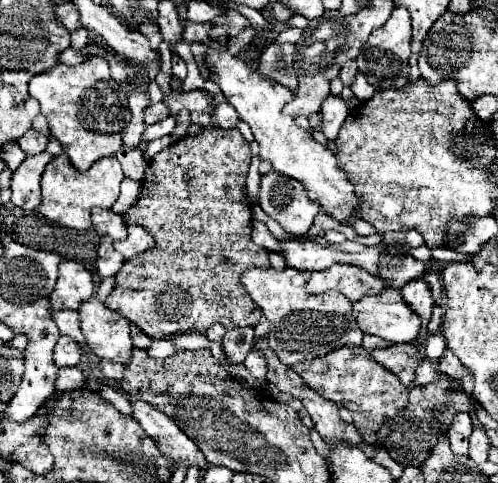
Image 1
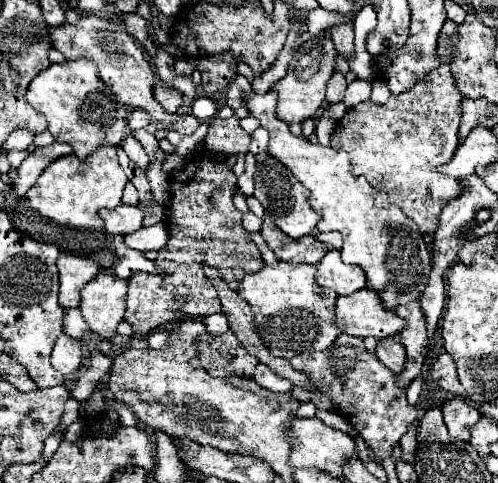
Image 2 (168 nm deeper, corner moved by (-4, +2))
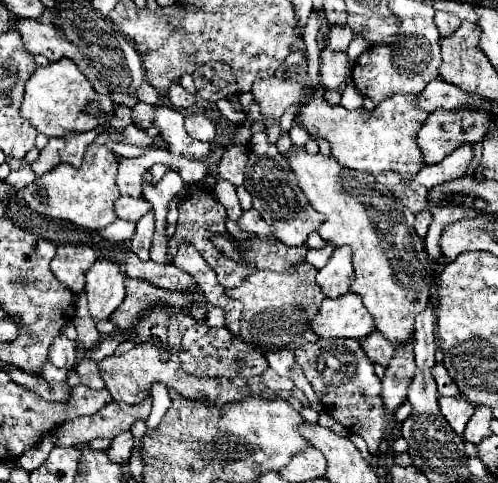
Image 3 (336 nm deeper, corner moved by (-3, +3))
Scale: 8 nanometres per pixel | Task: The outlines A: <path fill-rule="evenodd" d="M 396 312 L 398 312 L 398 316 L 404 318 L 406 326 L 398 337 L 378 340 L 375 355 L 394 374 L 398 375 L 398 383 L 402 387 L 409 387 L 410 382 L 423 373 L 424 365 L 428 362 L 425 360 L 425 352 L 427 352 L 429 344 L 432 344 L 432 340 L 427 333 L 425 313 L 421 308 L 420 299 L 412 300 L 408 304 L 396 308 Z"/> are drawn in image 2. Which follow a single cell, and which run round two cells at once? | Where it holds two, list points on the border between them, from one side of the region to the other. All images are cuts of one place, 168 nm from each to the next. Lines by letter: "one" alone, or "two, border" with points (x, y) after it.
A: two, border (398, 337), (398, 341), (406, 352), (404, 367), (399, 375)

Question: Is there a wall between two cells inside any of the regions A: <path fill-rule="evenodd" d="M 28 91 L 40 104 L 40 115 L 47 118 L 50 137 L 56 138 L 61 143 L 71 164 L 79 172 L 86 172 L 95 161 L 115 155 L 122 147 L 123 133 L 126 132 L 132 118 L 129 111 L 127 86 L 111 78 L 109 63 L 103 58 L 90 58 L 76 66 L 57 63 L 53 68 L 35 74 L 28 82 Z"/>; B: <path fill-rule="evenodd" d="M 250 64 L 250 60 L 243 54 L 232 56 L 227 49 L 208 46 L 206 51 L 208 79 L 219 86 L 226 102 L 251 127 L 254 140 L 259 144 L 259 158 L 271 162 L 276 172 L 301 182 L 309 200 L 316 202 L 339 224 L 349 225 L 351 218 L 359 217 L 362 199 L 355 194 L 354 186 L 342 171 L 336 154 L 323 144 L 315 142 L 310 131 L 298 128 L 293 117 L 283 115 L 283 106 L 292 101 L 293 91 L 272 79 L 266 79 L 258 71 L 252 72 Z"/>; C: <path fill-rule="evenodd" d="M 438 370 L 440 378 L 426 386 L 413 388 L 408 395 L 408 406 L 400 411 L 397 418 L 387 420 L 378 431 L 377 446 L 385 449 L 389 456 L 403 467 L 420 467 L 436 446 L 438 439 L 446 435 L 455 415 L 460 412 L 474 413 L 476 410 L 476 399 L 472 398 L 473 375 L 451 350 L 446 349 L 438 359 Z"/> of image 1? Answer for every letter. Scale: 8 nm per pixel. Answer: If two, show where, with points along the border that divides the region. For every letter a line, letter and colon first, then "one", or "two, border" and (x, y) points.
A: one
B: one
C: two, border (440, 375), (446, 374), (454, 379), (467, 394), (471, 395)

